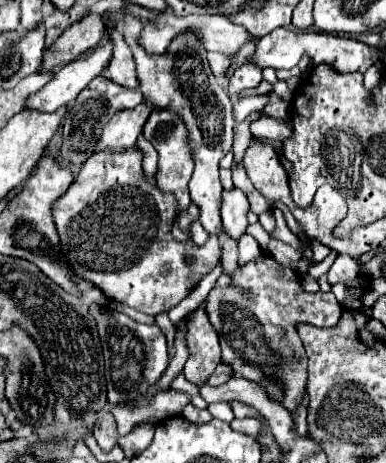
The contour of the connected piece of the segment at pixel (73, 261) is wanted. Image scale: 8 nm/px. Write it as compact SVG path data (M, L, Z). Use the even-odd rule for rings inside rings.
M131 147L117 155L107 151L91 155L71 183L71 189L67 189L67 193L53 203L53 217L59 231L61 251L79 279L93 283L117 303L127 303L129 307L147 315L159 315L185 299L189 291L193 291L221 259L217 235L209 235L207 243L201 247L193 241L173 239L171 227L177 221L177 209L179 207L173 195L163 193L145 179L141 171L141 155L135 147ZM189 257L193 259L191 263L187 263Z

